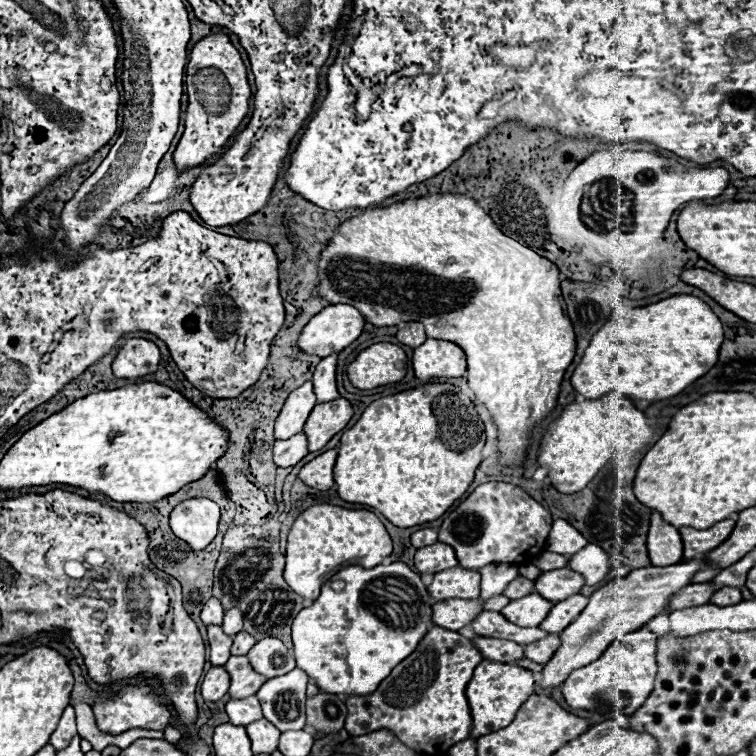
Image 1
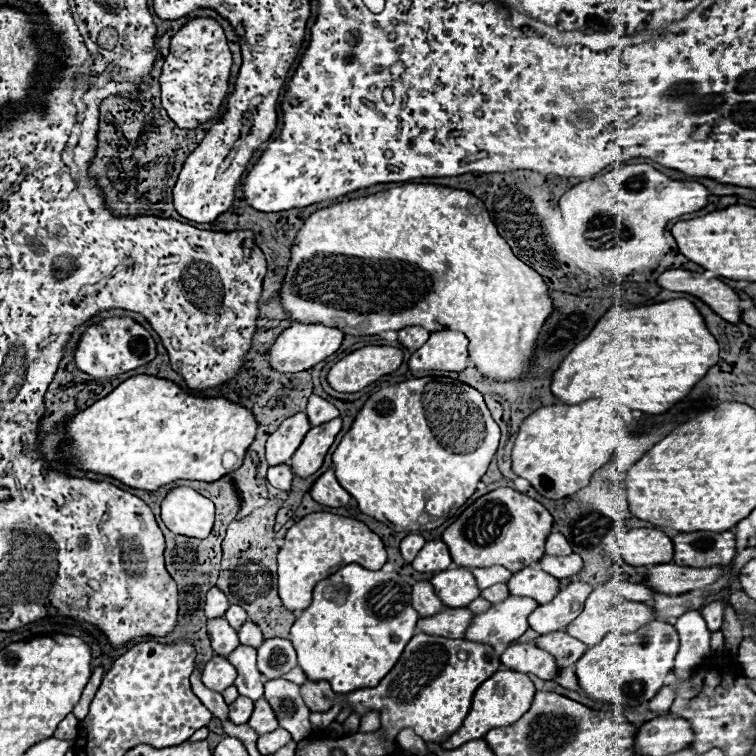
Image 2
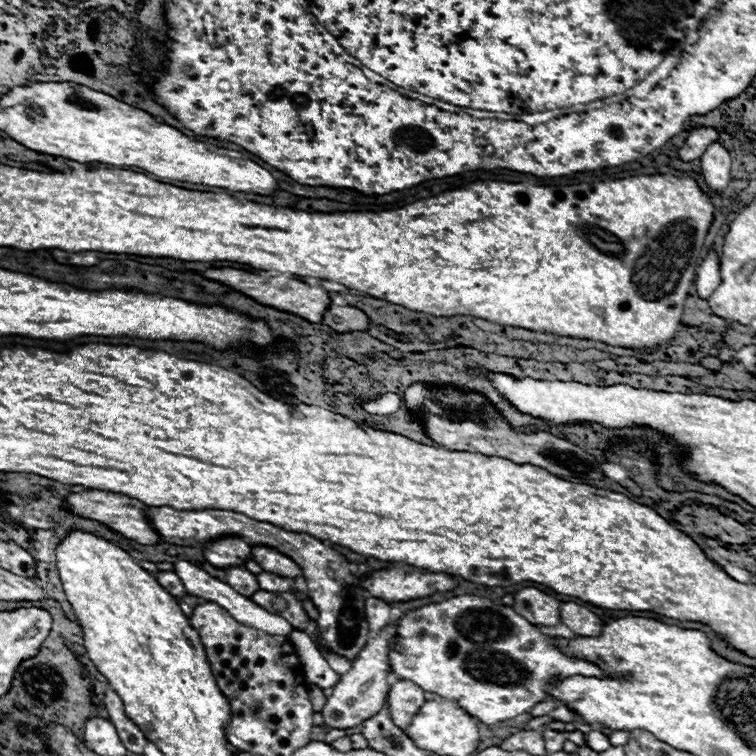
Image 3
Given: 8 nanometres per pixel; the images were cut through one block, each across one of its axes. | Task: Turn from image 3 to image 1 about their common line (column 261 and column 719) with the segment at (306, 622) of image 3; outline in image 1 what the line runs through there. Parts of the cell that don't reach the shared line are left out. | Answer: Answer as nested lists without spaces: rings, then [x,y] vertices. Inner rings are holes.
[[[724,586],[720,588],[712,598],[710,602],[716,604],[716,606],[730,606],[730,604],[736,604],[742,600],[742,594],[738,588],[730,588],[730,586]]]

